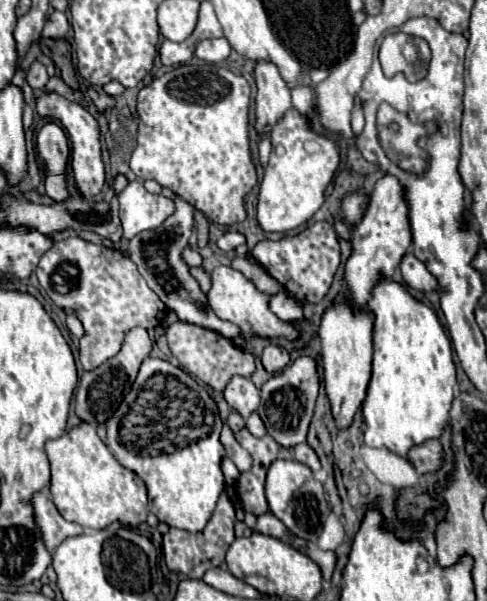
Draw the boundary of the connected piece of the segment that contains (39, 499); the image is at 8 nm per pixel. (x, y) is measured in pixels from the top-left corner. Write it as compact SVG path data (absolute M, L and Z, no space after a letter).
M46 489L40 493L34 493L32 509L34 509L36 527L40 529L40 535L44 537L44 545L48 551L54 551L64 539L68 539L72 535L84 533L84 529L78 523L70 523L58 513L58 509L50 501L50 493Z

